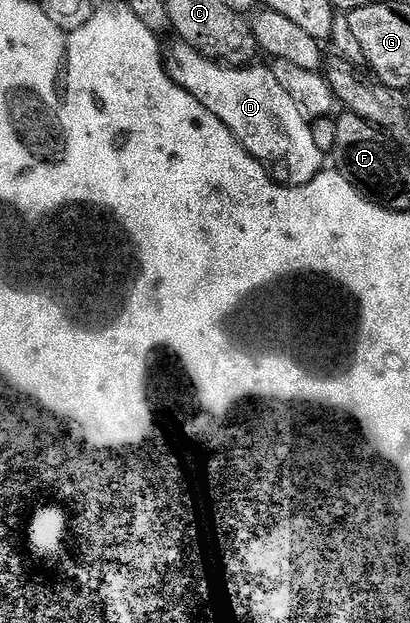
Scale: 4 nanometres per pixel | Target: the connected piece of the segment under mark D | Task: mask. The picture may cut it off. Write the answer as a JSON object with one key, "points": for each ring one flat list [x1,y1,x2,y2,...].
{"points":[[175,41,172,45,171,59,169,55,165,66,171,74,172,81,181,89,188,91,197,101,201,101,201,105,205,105,205,109,209,109,213,117,224,123,252,157,264,165,269,165,278,182,288,187,303,187,319,176,324,166,323,155,319,152,319,143,315,140,314,133,311,132,312,124,307,116,301,113,301,109,297,109,293,97,289,97,289,93,281,89,281,81,277,81,270,66,228,67,225,63,215,63,211,59,206,59,197,49,182,41]]}

